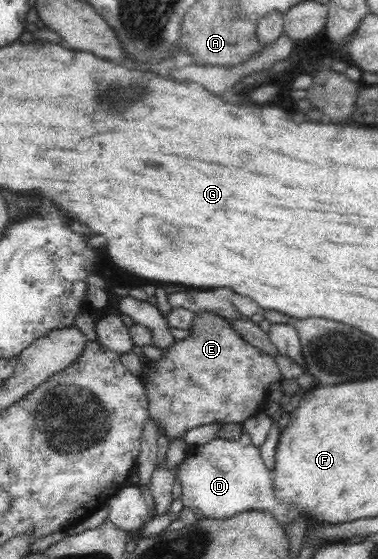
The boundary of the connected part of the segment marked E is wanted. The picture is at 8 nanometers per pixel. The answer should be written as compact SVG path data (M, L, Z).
M209 311L194 314L190 336L162 350L162 358L158 362L150 362L148 370L144 370L143 385L150 404L147 408L149 418L156 423L157 432L163 432L168 441L182 439L191 428L207 424L242 424L264 410L268 385L283 380L275 358L256 350L228 322L225 317Z

